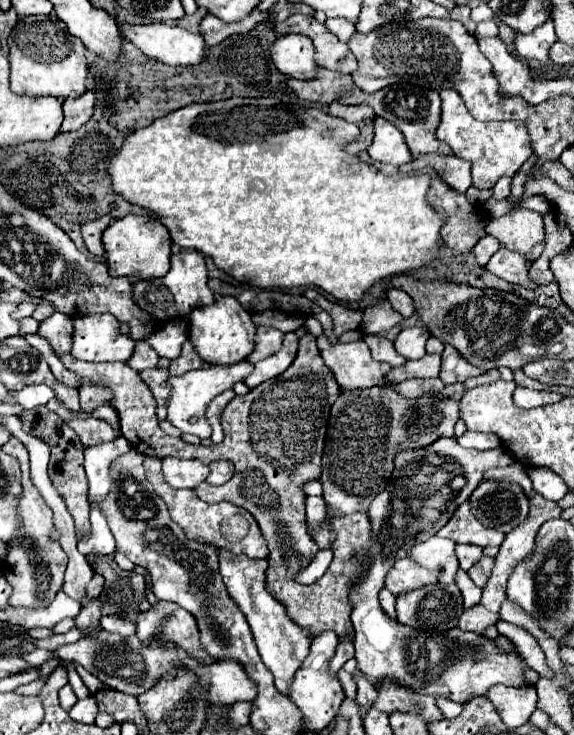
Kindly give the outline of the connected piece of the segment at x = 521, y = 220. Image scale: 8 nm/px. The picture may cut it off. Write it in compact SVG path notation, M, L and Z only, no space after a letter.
M514 208L500 218L492 218L486 234L498 238L502 246L524 254L528 260L536 260L546 244L542 216L526 208Z

